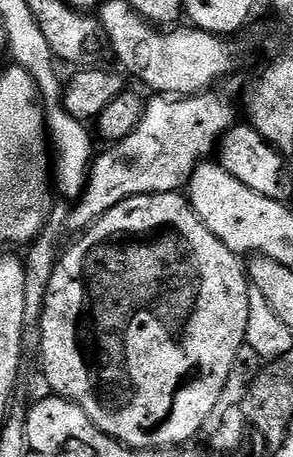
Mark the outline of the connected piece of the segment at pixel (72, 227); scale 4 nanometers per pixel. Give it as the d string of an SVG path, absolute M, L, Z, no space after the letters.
M204 91L190 97L175 95L155 95L143 106L143 117L140 123L128 137L118 142L108 153L100 152L91 163L91 174L87 186L79 196L79 200L70 206L67 214L67 230L71 235L78 235L94 223L98 217L105 215L117 203L125 199L133 199L150 193L178 193L188 184L192 170L207 153L216 148L219 138L236 124L235 109L223 97L218 97L215 91Z

